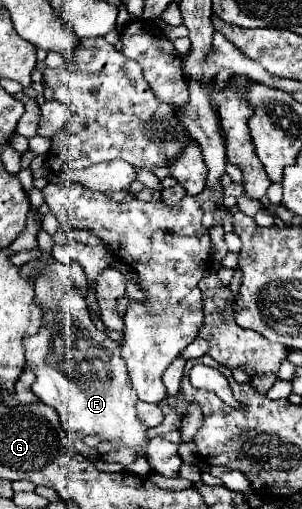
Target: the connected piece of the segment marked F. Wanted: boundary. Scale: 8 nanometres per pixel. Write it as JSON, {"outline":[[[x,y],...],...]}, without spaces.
{"outline":[[[34,259],[20,267],[20,275],[26,279],[34,279],[36,305],[42,307],[44,319],[42,327],[36,335],[24,339],[26,345],[26,365],[34,371],[36,381],[32,385],[32,393],[46,405],[58,411],[62,427],[70,433],[78,435],[100,435],[106,441],[118,441],[122,447],[132,449],[134,453],[140,449],[146,453],[146,427],[136,419],[136,393],[130,383],[130,375],[126,369],[126,361],[120,355],[120,343],[112,341],[104,331],[98,331],[92,323],[90,311],[86,307],[86,299],[80,289],[68,289],[66,283],[70,279],[70,269],[66,263],[56,259],[42,261]]]}

